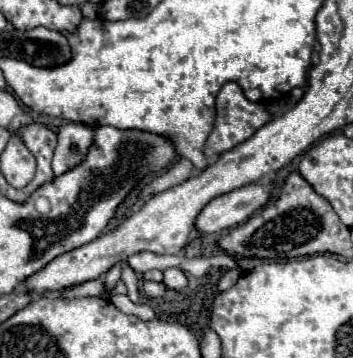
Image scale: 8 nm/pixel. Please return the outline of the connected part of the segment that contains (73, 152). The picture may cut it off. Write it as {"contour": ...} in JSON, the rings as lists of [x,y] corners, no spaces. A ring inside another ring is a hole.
{"contour":[[[67,123],[59,127],[57,133],[57,147],[53,157],[53,173],[55,177],[71,171],[79,163],[83,163],[95,131],[83,123]]]}

